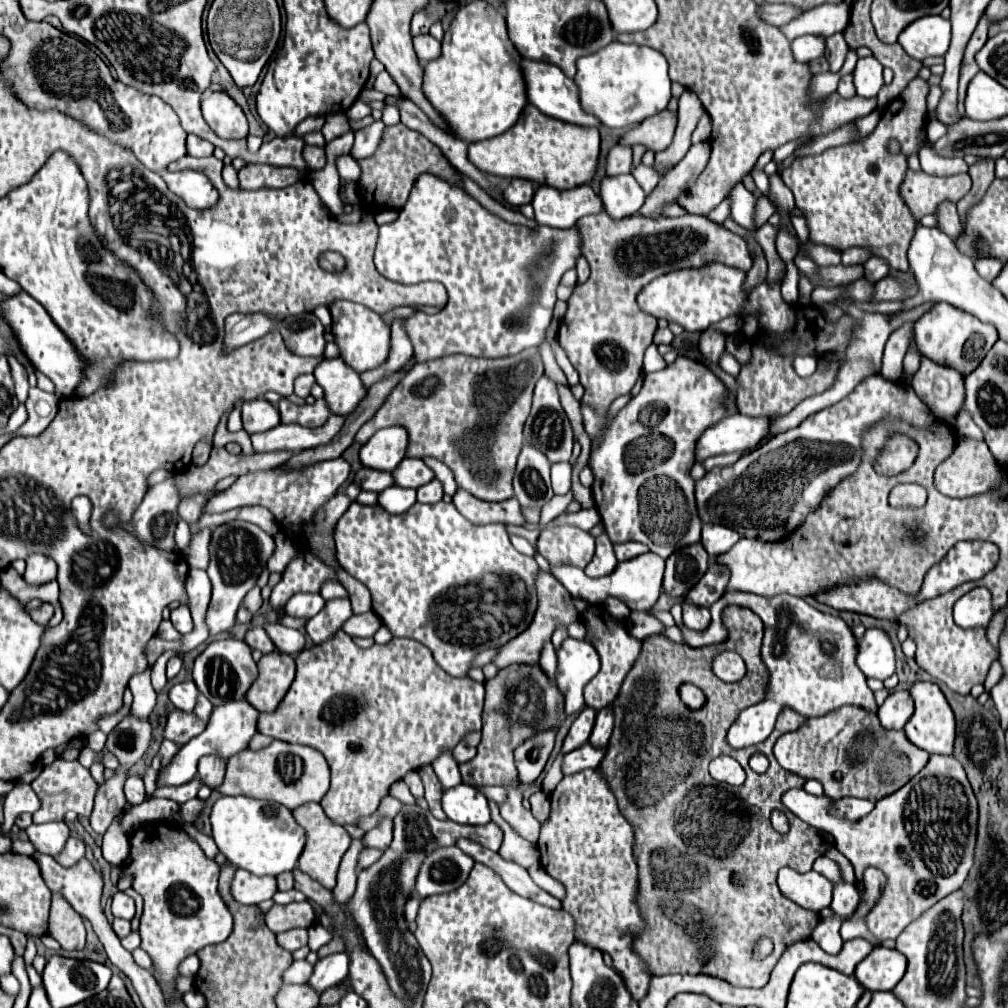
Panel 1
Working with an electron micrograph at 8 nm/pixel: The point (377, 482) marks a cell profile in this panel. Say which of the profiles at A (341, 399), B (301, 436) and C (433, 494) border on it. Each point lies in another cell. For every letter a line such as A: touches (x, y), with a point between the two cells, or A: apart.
A: apart
B: apart
C: apart

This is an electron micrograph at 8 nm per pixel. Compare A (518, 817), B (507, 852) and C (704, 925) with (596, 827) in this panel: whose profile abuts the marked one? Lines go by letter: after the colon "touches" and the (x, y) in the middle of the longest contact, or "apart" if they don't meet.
A: touches (538, 835)
B: touches (539, 853)
C: touches (636, 868)

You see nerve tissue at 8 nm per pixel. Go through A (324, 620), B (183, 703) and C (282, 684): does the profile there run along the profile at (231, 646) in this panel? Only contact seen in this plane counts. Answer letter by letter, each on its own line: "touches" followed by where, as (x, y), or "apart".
A: apart
B: touches (196, 687)
C: touches (253, 680)

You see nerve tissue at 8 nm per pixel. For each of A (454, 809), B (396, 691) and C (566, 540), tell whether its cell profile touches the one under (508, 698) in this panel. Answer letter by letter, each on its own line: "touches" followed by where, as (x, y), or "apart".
A: touches (470, 784)
B: touches (482, 707)
C: apart

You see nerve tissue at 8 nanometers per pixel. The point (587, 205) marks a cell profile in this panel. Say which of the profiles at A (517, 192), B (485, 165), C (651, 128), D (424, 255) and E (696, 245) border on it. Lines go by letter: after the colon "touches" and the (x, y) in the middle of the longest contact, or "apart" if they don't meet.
A: touches (533, 194)
B: touches (563, 188)
C: apart
D: touches (557, 227)
E: touches (588, 215)

